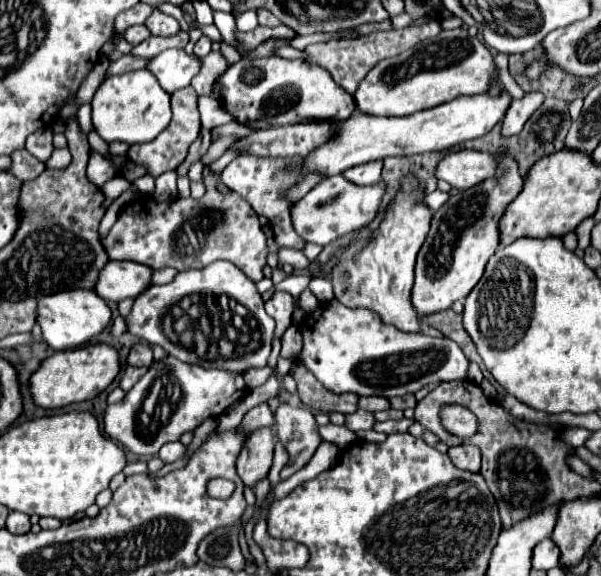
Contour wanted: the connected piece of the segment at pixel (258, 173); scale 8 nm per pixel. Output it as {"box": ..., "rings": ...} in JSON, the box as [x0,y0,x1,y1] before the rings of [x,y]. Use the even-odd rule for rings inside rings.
{"box":[221,156,303,248],"rings":[[[241,156],[235,158],[231,164],[227,164],[227,168],[221,172],[223,184],[227,184],[243,200],[247,200],[257,214],[267,216],[275,232],[275,242],[279,246],[291,246],[291,248],[303,248],[303,240],[297,236],[297,232],[291,226],[289,208],[293,206],[293,202],[287,202],[283,198],[283,192],[301,180],[301,174],[297,170],[287,172],[287,168],[299,166],[299,162],[301,162],[299,158],[247,158],[247,156],[243,158]]]}

